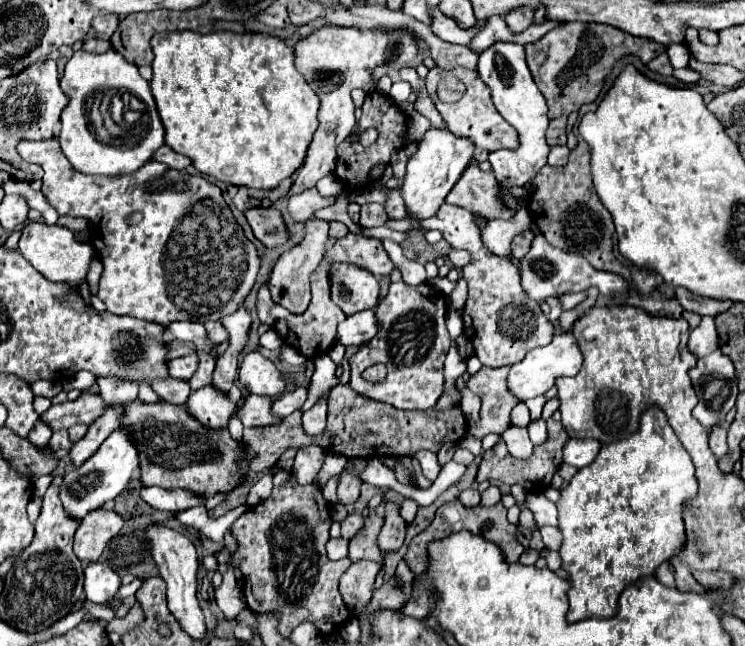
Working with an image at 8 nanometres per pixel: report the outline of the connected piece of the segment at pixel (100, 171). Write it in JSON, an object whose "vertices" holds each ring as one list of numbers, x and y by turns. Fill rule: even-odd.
{"vertices":[[109,49,101,55,75,51,65,65,59,85,69,97,67,107,61,111,59,143,79,173,109,177,133,175,165,145,165,129,155,109,149,83,139,75,137,67,117,51],[113,95,119,95,123,101,121,121,115,121,111,115]]}

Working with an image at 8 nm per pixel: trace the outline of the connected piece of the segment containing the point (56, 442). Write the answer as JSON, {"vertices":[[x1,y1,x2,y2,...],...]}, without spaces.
{"vertices":[[55,431,51,441,49,441,49,447,53,447,53,449,71,449,73,443,69,441,67,431]]}

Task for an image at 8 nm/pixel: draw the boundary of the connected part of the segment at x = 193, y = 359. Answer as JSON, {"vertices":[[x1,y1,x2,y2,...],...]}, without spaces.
{"vertices":[[197,355,179,357,179,359,171,359,169,361,169,371,171,371,171,377,177,377,177,379,185,379,187,381,197,371,197,365,199,365]]}

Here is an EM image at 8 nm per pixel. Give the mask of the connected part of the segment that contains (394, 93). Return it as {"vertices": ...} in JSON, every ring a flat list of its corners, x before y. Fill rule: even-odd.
{"vertices":[[395,81,393,83,393,87,391,87,391,91,389,91,389,97,399,105,399,103,403,103,403,101,407,101,407,97,411,95,411,85,407,83,407,81]]}

